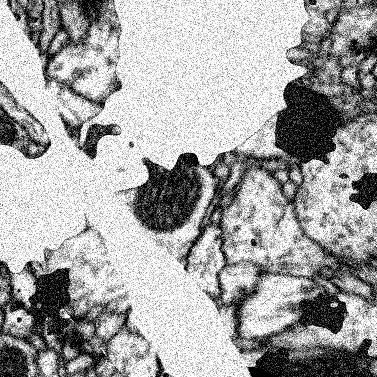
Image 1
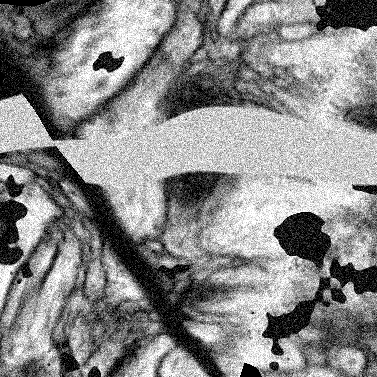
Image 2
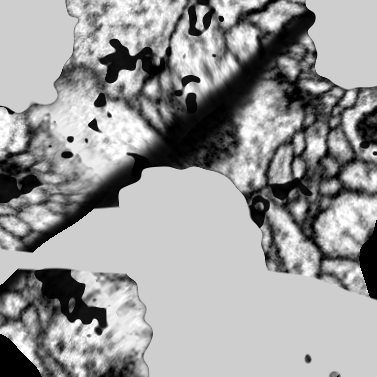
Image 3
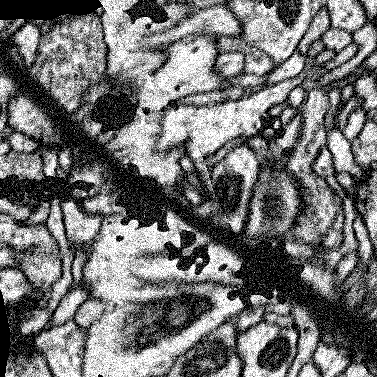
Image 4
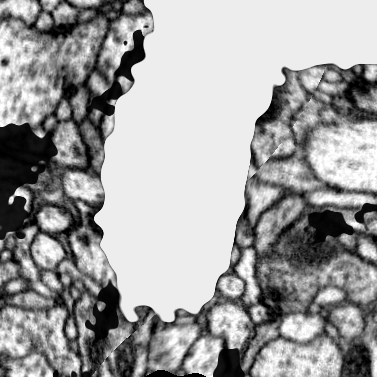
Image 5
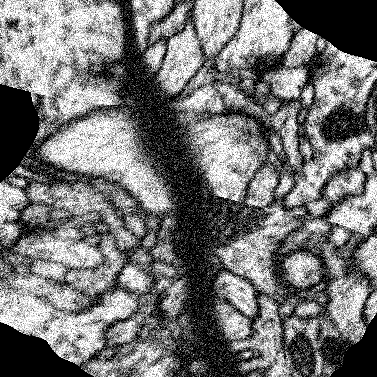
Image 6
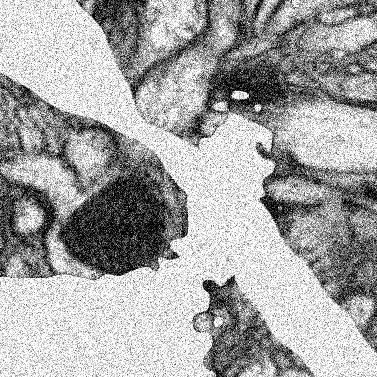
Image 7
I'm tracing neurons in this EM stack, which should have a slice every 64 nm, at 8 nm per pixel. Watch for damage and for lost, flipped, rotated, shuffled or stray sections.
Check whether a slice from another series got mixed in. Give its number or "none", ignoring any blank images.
4

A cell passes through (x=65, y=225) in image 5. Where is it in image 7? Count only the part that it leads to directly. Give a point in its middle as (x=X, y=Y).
(x=28, y=220)

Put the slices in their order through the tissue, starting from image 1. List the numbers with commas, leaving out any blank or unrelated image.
1, 3, 6, 2, 7, 5

